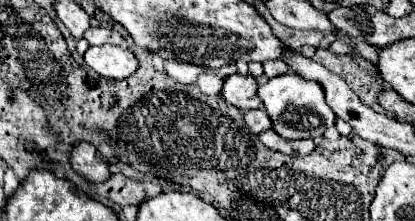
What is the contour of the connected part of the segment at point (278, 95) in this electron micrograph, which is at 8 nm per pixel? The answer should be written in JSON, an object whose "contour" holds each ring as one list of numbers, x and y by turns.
{"contour":[[294,73,278,75,260,83,258,95,272,119,274,131,284,139,316,139,336,123,336,113,332,113,324,101,324,89,320,89,316,81,304,81,304,77,296,77]]}

